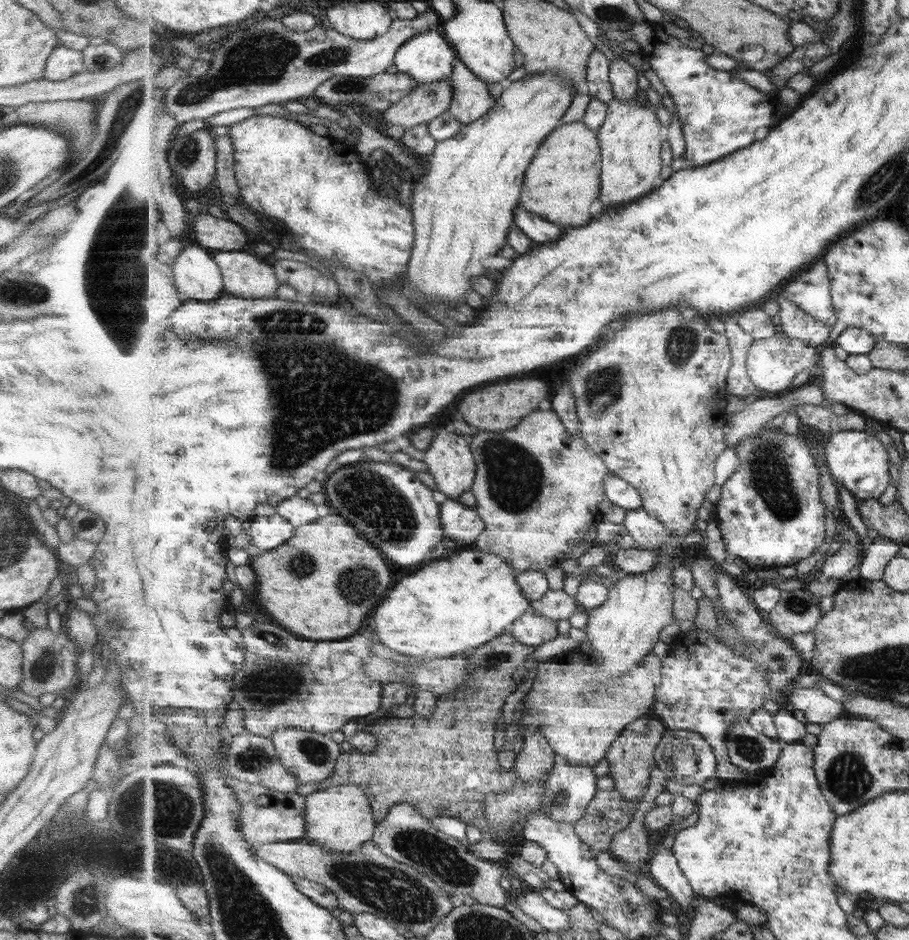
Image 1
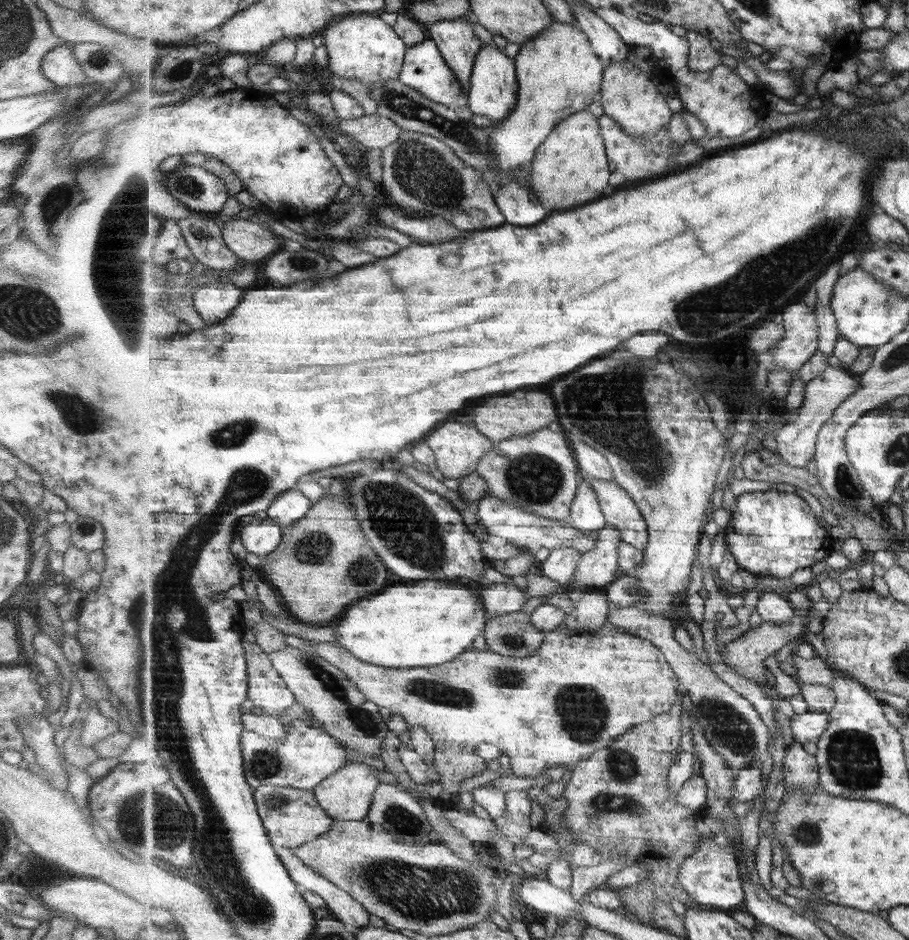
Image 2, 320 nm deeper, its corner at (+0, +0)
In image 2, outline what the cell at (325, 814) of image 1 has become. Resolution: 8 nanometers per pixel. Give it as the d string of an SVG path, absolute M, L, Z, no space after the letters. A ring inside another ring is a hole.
M349 762L312 791L329 816L335 820L365 820L368 818L374 795L380 784L379 775L371 766L361 762Z

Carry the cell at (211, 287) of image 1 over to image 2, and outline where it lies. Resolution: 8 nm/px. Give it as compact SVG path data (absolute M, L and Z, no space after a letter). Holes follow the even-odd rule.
M210 282L194 292L196 311L211 326L227 320L239 306L244 297L245 289L234 286L233 283Z

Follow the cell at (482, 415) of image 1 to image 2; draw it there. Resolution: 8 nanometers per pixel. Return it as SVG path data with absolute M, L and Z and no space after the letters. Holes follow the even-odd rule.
M533 390L531 396L525 394L525 398L521 398L521 392L517 392L513 396L493 396L483 406L475 408L473 418L477 422L475 427L481 430L481 433L484 433L490 440L501 442L501 440L527 436L541 431L547 428L551 422L557 422L559 414L557 414L557 404L549 394Z

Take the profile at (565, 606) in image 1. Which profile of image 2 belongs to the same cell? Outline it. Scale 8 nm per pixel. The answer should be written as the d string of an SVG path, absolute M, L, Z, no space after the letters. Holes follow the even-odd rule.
M607 523L605 528L597 531L597 534L597 548L589 553L583 553L574 579L567 584L569 588L581 588L584 583L606 587L617 578L621 531Z

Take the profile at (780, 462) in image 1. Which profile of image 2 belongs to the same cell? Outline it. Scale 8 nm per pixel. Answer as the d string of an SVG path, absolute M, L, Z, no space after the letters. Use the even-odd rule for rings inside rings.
M749 492L736 499L736 511L732 513L725 530L728 551L734 556L739 568L743 568L757 576L772 578L789 578L801 568L809 568L823 561L833 551L834 539L829 530L819 524L813 508L797 494L789 492Z

